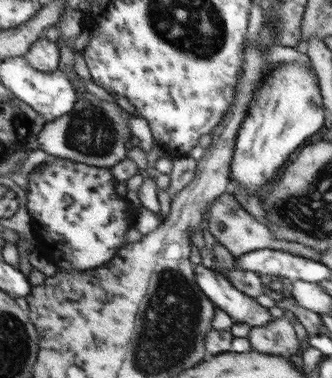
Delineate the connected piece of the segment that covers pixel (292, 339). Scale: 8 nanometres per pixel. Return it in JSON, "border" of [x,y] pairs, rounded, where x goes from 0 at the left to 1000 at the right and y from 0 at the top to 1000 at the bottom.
{"border":[[[858,836],[825,841],[798,862],[756,865],[744,894],[762,929],[877,947],[904,942],[907,905]]]}

